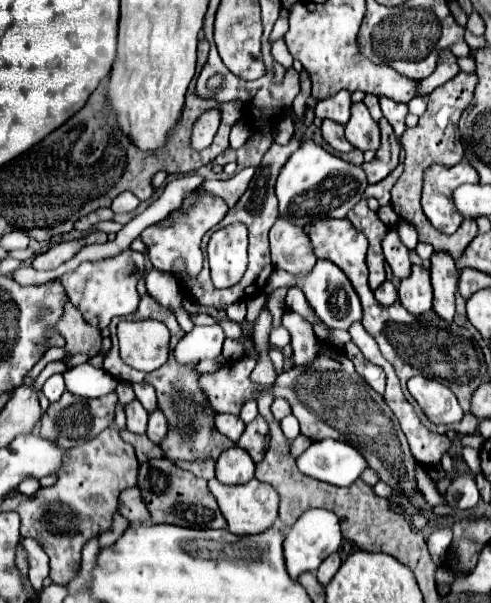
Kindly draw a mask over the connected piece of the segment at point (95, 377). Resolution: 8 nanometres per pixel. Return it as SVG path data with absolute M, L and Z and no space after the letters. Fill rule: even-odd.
M82 363L78 367L72 367L64 373L66 377L66 389L76 395L76 397L84 397L84 399L96 399L96 397L104 397L108 393L112 393L118 385L118 381L114 381L114 377L110 377L110 373L92 367L90 363Z

